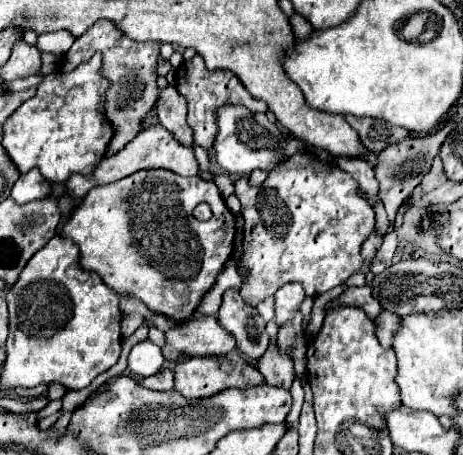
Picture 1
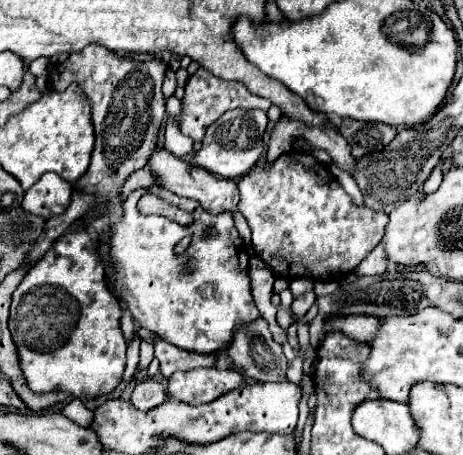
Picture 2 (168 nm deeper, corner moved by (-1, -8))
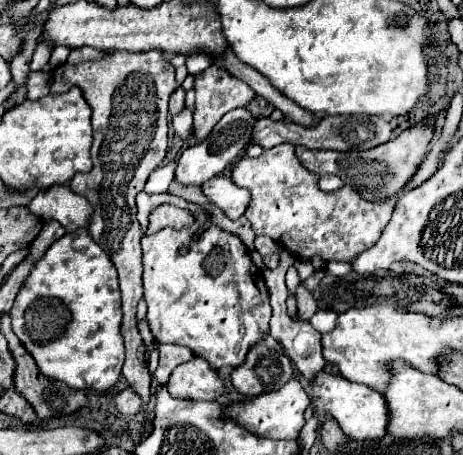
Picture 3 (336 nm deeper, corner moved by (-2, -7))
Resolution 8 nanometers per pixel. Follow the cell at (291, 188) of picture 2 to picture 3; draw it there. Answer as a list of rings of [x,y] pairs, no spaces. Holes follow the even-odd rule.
[[[290,143],[266,149],[256,159],[242,157],[230,171],[230,179],[252,193],[252,203],[244,215],[252,223],[254,233],[272,237],[296,257],[312,259],[314,255],[320,255],[326,261],[352,261],[376,243],[396,205],[396,199],[370,203],[348,185],[332,193],[320,191],[318,175],[298,163]]]

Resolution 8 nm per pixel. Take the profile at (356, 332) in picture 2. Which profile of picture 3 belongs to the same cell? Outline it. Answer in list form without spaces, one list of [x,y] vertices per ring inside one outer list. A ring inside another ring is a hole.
[[[318,309],[318,311],[308,319],[308,323],[310,323],[316,331],[320,331],[320,333],[328,333],[328,331],[334,329],[336,317],[338,317],[338,315],[332,313],[332,311],[328,311],[328,309]]]

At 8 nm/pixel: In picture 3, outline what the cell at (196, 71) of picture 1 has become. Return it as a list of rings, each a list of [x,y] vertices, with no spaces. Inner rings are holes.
[[[212,65],[206,71],[194,77],[194,91],[196,91],[196,113],[194,113],[194,127],[196,139],[204,141],[212,127],[224,117],[224,113],[246,107],[252,97],[256,95],[246,83],[228,75],[224,69]]]

